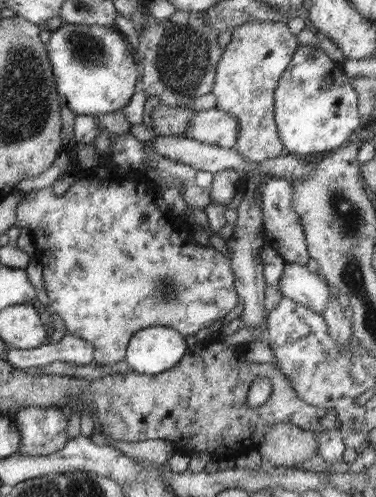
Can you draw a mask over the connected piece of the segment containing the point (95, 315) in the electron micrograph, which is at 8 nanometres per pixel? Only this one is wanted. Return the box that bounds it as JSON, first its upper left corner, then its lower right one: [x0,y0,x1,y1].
[16,149,239,366]

